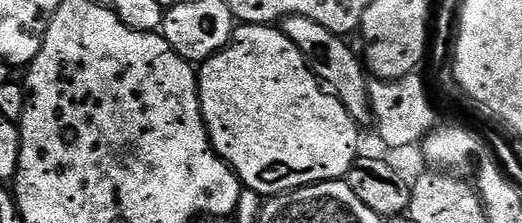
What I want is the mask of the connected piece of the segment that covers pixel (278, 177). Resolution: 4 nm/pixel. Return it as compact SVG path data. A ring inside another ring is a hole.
M238 25L233 39L217 54L200 63L197 91L213 150L233 169L242 187L262 196L285 194L317 182L336 182L358 161L359 123L343 104L317 81L299 48L276 25Z

